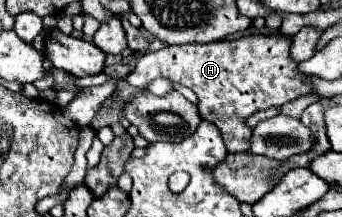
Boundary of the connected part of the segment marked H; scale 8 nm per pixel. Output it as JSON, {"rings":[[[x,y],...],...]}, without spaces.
{"rings":[[[283,33],[275,35],[247,35],[239,39],[223,39],[223,41],[213,41],[213,43],[187,43],[187,45],[167,45],[159,51],[145,53],[135,69],[125,77],[125,81],[137,89],[145,89],[153,79],[165,77],[169,81],[183,83],[197,95],[197,107],[199,115],[205,121],[211,121],[219,127],[225,147],[229,153],[239,153],[239,151],[249,151],[249,141],[251,141],[251,127],[247,125],[247,117],[259,109],[267,107],[281,107],[297,97],[303,97],[311,93],[311,85],[307,83],[305,73],[297,69],[297,63],[291,59],[291,37]]]}

